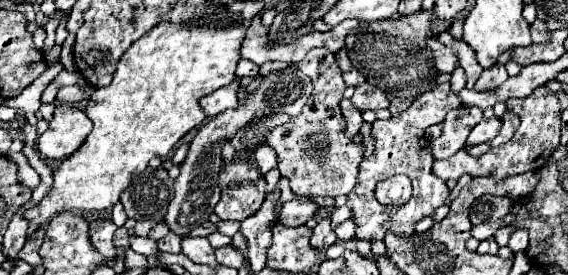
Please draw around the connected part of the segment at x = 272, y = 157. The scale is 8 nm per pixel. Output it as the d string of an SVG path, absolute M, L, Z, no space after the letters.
M260 145L256 149L256 163L258 163L258 169L262 175L266 175L268 171L276 169L278 167L278 159L276 159L276 153L268 147L268 145Z

